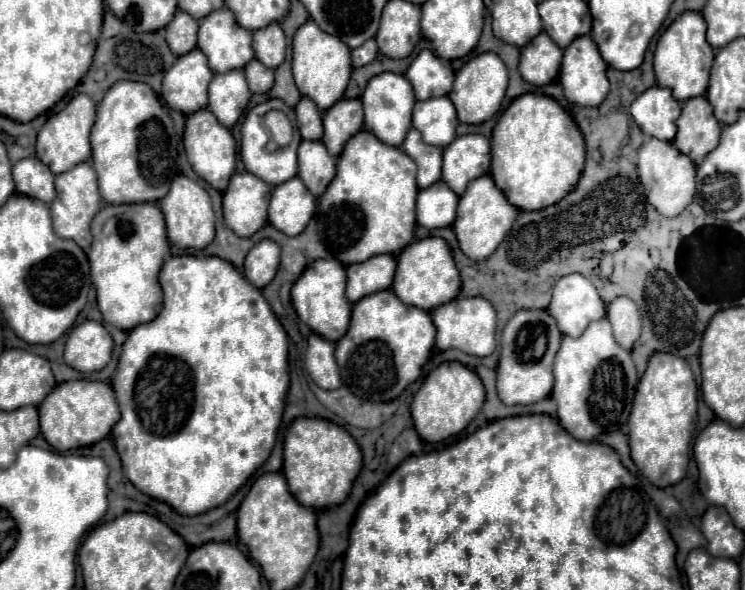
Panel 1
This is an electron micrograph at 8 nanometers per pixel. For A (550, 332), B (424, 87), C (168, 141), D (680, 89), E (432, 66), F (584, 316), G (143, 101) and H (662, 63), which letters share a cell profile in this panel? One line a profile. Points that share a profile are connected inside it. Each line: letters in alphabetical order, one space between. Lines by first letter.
A
B E
C G
D H
F

